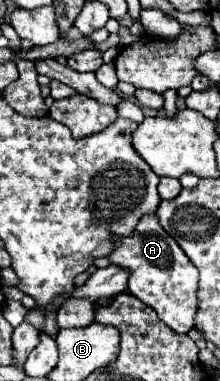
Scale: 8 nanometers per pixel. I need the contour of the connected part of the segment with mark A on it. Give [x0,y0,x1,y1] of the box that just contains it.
[108,213,198,333]

